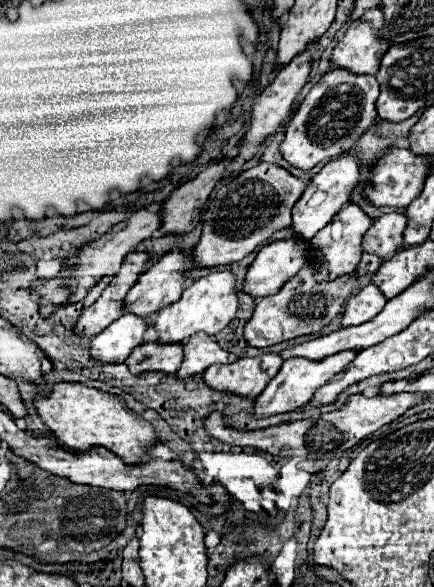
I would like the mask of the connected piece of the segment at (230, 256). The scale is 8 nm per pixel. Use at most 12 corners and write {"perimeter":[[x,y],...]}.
{"perimeter":[[259,162],[217,188],[195,264],[231,264],[291,226],[307,180]]}

